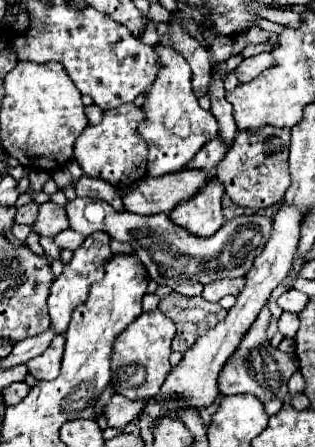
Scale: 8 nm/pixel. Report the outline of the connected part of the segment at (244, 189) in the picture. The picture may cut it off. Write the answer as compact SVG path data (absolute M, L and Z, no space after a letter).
M264 126L260 130L238 132L228 154L216 168L216 178L224 184L226 194L236 206L268 208L276 202L282 202L282 196L290 186L288 144L290 144L290 128Z

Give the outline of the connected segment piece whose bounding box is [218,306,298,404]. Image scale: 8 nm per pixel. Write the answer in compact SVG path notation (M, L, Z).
M264 306L264 310L258 314L254 326L242 338L238 350L228 358L226 366L220 372L218 386L220 386L222 394L226 394L226 396L230 396L230 394L254 394L262 404L266 404L268 400L274 400L274 398L282 400L288 394L286 382L288 382L290 374L294 374L298 370L296 356L284 354L284 352L270 346L270 342L266 340L268 322L270 322L270 310Z

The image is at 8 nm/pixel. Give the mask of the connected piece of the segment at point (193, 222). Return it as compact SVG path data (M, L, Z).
M212 178L210 184L206 184L206 188L202 188L194 198L176 206L170 212L170 220L180 228L188 230L192 236L198 238L214 236L226 222L220 204L222 194L224 194L222 184L218 184L218 180Z

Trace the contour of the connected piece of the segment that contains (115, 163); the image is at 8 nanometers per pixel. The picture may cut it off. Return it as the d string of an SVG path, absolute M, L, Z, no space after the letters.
M132 102L106 110L104 118L96 126L88 126L74 144L74 158L78 160L84 176L100 178L116 188L126 188L146 176L148 146L138 134L138 124L144 118L144 110Z

